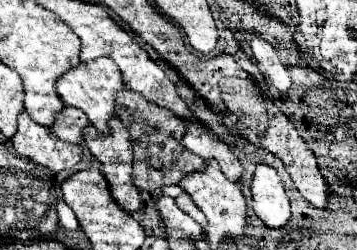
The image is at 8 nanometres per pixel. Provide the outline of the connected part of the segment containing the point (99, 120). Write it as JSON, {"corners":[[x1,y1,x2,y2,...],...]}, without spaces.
{"corners":[[109,57,81,63,57,79,57,93,65,101,65,105,81,109,99,131,109,131,109,119,115,117,115,95,123,87,125,83,121,79,121,71]]}

